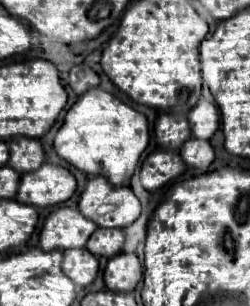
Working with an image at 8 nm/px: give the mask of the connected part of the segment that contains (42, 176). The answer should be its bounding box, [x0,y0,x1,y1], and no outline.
[16,164,76,206]

